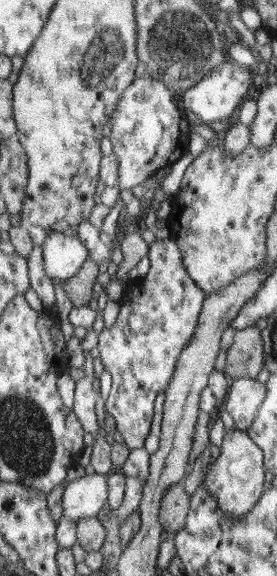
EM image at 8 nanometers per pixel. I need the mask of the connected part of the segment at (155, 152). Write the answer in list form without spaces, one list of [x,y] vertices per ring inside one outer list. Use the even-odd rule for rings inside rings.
[[[150,75],[134,81],[124,93],[116,107],[111,121],[111,143],[118,157],[117,186],[120,190],[131,189],[154,176],[156,172],[173,165],[182,155],[188,154],[190,127],[186,115],[178,113],[178,108],[166,89],[166,83]]]

